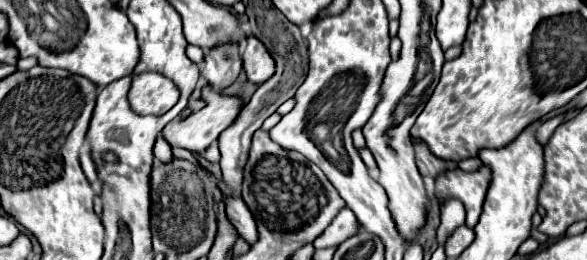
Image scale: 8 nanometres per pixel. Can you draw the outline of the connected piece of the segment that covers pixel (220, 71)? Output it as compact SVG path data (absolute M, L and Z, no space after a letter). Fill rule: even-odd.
M218 44L204 54L204 62L200 66L200 74L210 82L216 90L224 90L230 86L236 76L242 70L242 58L240 58L240 46L230 44Z

